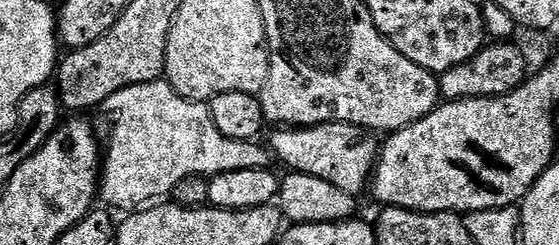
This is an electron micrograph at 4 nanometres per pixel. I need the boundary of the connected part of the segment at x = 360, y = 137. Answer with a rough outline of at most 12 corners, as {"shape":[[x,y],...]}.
{"shape":[[340,121],[279,127],[269,149],[284,170],[353,198],[381,148]]}

